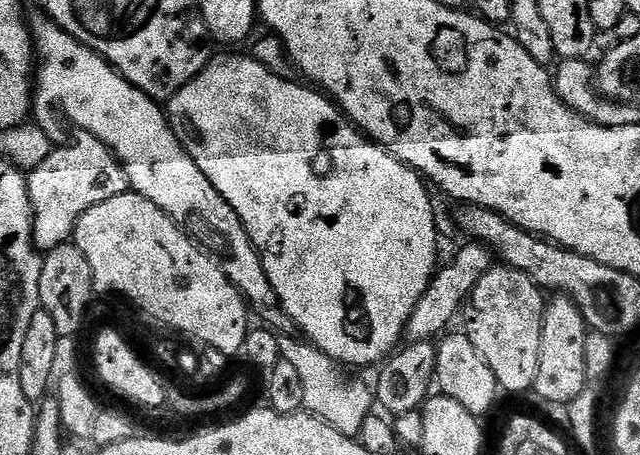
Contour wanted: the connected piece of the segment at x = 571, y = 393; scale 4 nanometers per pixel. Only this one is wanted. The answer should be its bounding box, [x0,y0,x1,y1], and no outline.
[533,295,589,405]

